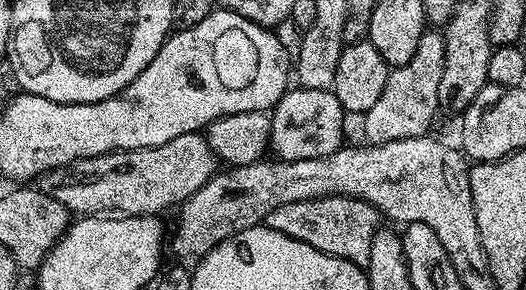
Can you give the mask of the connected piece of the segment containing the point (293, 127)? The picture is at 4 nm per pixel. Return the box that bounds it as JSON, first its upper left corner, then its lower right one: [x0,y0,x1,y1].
[269,86,345,162]

